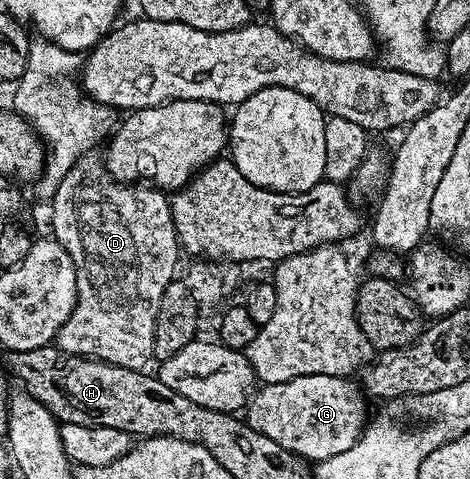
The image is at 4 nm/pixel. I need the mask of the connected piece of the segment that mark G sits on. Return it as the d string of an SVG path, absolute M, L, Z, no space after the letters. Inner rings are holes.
M327 374L296 376L287 382L258 387L249 398L247 423L259 430L259 434L267 434L271 442L279 442L283 450L294 452L306 462L320 462L335 458L335 454L343 454L343 450L351 450L351 446L355 446L367 423L365 400L366 393L352 379Z

